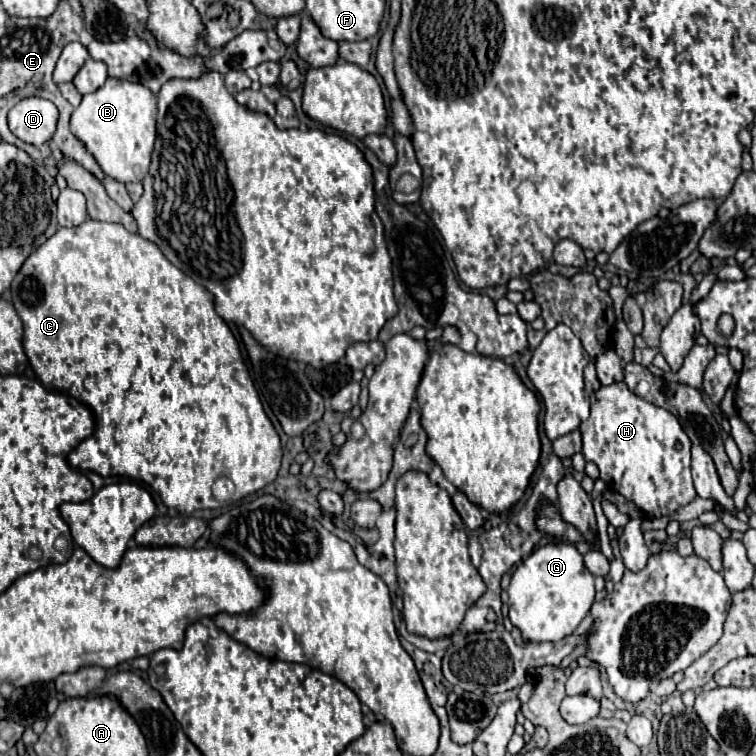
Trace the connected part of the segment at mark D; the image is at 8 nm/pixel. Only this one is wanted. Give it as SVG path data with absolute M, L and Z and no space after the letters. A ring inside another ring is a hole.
M41 97L21 99L7 115L9 131L25 143L47 143L57 127L57 107Z

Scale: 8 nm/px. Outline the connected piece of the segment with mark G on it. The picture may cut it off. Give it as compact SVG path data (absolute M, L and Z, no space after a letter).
M549 543L535 549L515 569L507 593L509 619L513 627L521 631L521 637L527 643L561 641L567 635L573 635L595 599L593 575L583 565L583 555L575 549L575 545L569 543Z

